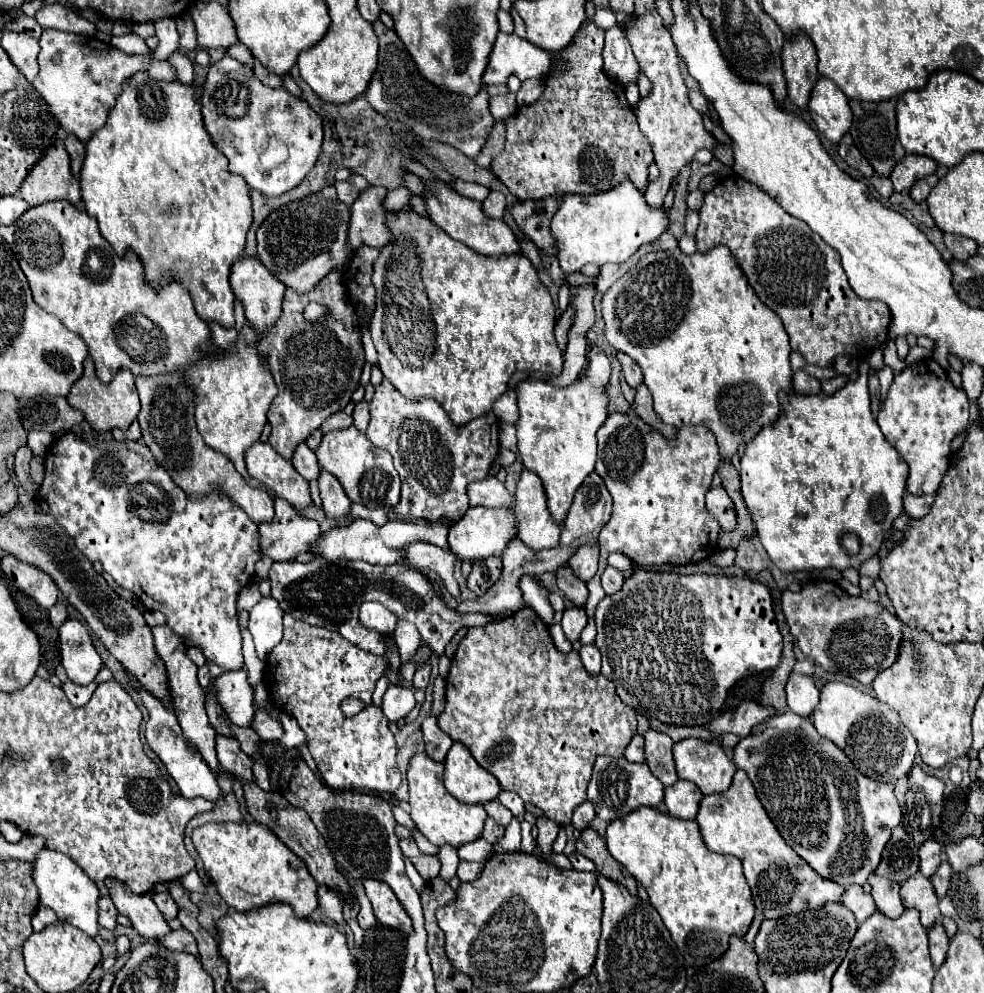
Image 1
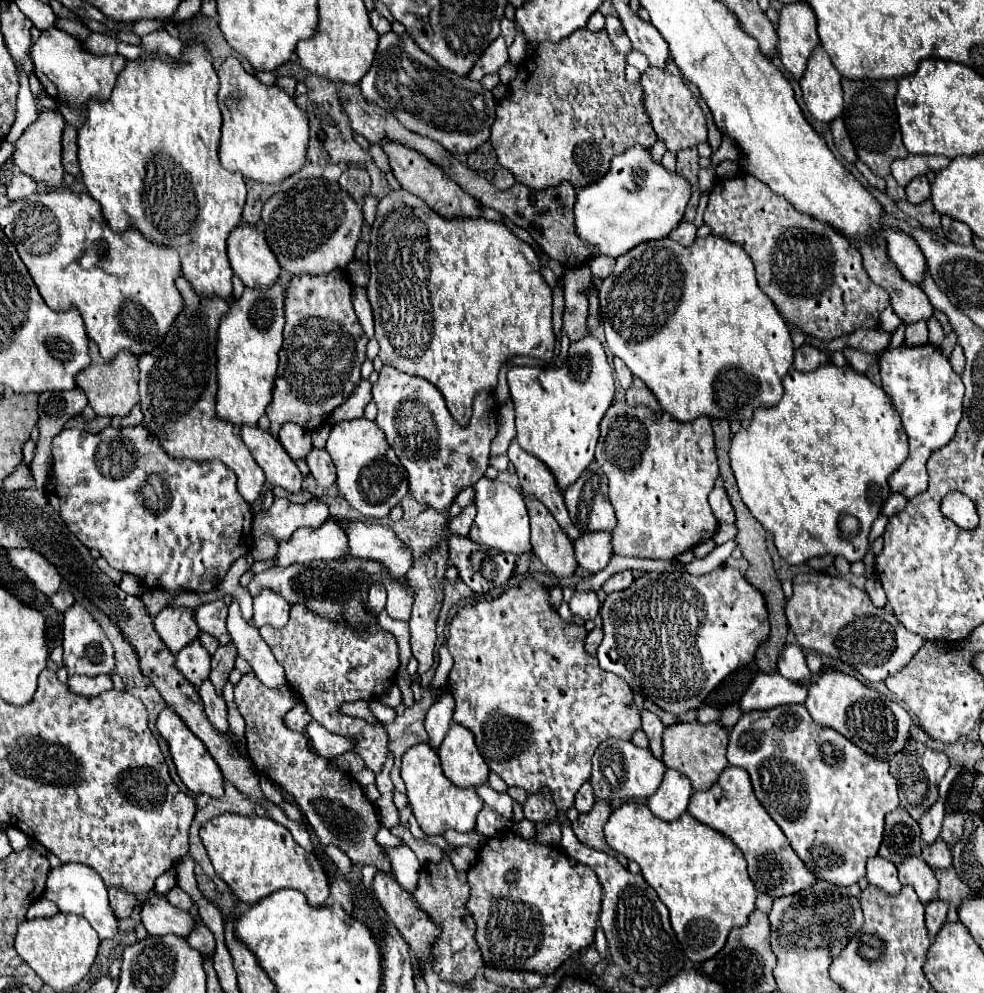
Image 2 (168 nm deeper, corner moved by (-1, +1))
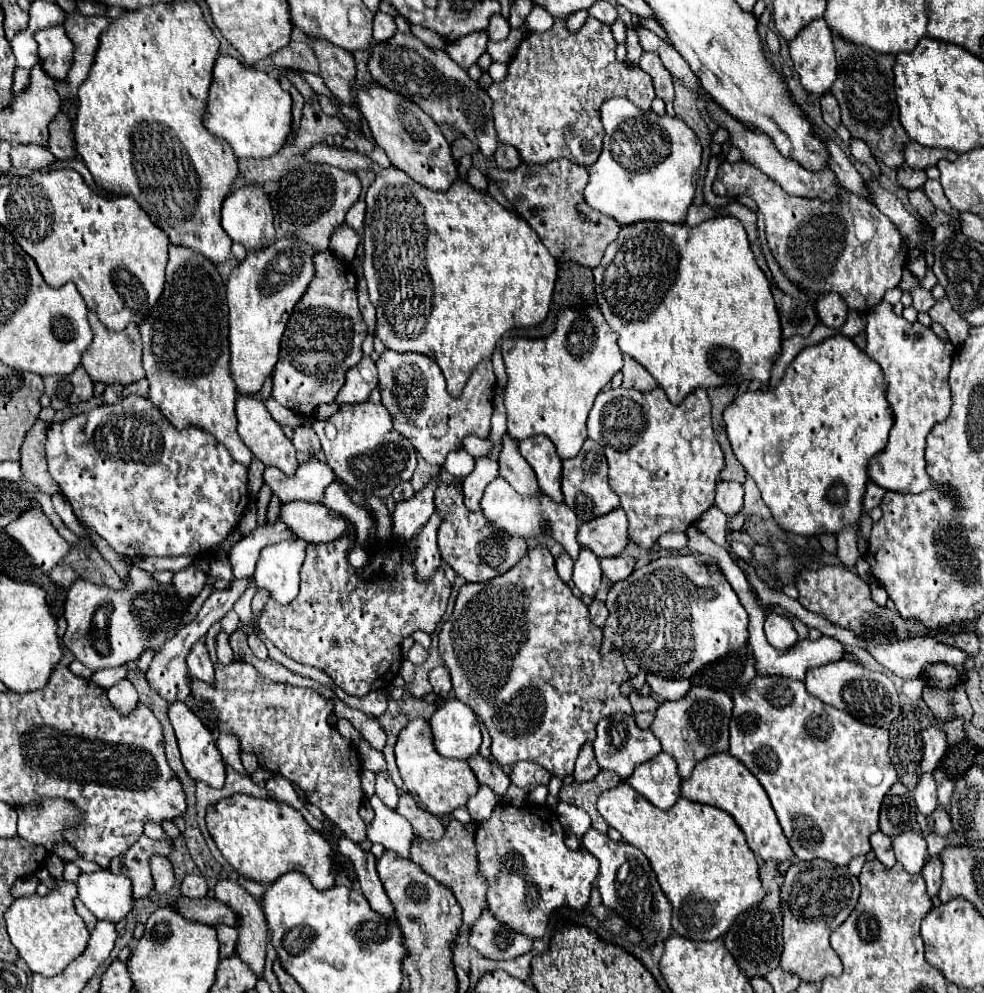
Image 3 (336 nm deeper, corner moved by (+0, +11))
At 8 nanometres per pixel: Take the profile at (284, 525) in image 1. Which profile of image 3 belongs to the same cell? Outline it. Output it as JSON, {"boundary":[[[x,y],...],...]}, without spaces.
{"boundary":[[[309,457],[307,461],[299,463],[293,475],[285,475],[275,467],[267,467],[263,473],[263,483],[271,487],[271,491],[283,501],[315,501],[323,499],[323,491],[329,483],[335,481],[335,473],[327,467],[325,461],[317,457]]]}

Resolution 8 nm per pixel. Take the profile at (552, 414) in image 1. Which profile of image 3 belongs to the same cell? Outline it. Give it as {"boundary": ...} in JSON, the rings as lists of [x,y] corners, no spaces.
{"boundary":[[[597,303],[559,311],[555,329],[547,337],[505,339],[501,353],[509,377],[505,387],[509,435],[521,441],[543,433],[555,443],[561,459],[575,457],[587,439],[585,421],[597,393],[623,367],[617,339]]]}

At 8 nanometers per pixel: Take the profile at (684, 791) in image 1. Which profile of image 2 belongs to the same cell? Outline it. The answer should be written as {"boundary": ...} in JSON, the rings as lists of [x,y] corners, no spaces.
{"boundary":[[[666,769],[660,789],[652,795],[652,799],[648,797],[648,807],[652,813],[656,813],[656,817],[664,821],[674,821],[688,811],[692,793],[692,785],[684,773],[676,769]]]}

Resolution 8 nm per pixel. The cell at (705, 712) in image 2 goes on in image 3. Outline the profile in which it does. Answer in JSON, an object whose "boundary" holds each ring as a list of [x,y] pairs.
{"boundary":[[[647,673],[647,683],[661,699],[669,699],[669,701],[677,701],[677,699],[685,697],[685,693],[691,687],[689,679],[665,679],[665,677],[659,677],[653,673]]]}

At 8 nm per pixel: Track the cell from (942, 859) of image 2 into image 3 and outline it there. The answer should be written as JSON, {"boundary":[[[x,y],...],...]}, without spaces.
{"boundary":[[[937,805],[937,809],[929,815],[929,829],[939,835],[947,835],[951,831],[951,817],[943,805]]]}

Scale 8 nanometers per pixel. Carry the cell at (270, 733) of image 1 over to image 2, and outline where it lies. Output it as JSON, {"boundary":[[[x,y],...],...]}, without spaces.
{"boundary":[[[302,703],[294,705],[294,709],[284,715],[284,725],[288,725],[288,729],[292,729],[292,731],[304,731],[304,727],[310,721],[312,721],[312,717],[308,715],[308,711]]]}

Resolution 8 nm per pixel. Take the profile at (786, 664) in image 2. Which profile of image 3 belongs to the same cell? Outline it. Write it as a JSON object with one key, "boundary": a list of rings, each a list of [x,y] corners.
{"boundary":[[[769,613],[765,619],[765,635],[775,649],[789,649],[797,643],[797,633],[791,621],[775,613]]]}

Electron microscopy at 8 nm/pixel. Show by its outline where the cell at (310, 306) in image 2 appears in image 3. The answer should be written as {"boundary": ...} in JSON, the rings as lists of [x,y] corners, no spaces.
{"boundary":[[[321,251],[319,255],[315,255],[313,261],[315,261],[317,275],[315,275],[313,283],[309,285],[307,293],[297,303],[297,307],[291,313],[291,319],[285,327],[285,333],[281,339],[281,355],[279,355],[279,361],[273,371],[273,393],[271,393],[283,407],[287,407],[303,417],[315,415],[315,409],[321,403],[335,401],[339,389],[345,383],[347,369],[355,367],[363,357],[361,343],[367,335],[367,325],[357,307],[357,291],[355,291],[357,277],[355,277],[353,267],[349,263],[337,259],[331,251]]]}

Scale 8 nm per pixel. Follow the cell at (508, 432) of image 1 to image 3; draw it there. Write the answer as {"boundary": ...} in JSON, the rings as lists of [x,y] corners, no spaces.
{"boundary":[[[531,435],[519,441],[519,451],[527,459],[527,463],[533,467],[541,491],[549,495],[553,501],[563,503],[561,459],[551,439],[545,439],[545,435]]]}

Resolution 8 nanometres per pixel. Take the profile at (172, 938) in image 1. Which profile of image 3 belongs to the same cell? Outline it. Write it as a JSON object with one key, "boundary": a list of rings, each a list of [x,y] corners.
{"boundary":[[[217,925],[217,933],[219,933],[219,943],[221,943],[221,959],[227,959],[235,953],[235,945],[237,945],[237,929],[229,927],[229,925]]]}

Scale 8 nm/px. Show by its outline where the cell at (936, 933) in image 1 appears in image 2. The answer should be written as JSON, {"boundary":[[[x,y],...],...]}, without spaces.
{"boundary":[[[932,901],[926,905],[926,927],[930,933],[930,939],[936,937],[936,931],[942,929],[946,923],[946,913],[948,913],[948,903],[946,901]]]}

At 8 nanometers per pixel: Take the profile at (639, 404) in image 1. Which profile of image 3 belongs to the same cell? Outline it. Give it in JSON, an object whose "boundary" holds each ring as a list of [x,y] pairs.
{"boundary":[[[623,355],[623,387],[631,387],[631,389],[639,389],[639,391],[651,391],[657,387],[657,381],[653,379],[653,375],[649,371],[645,371],[643,365],[639,365],[633,357]]]}

